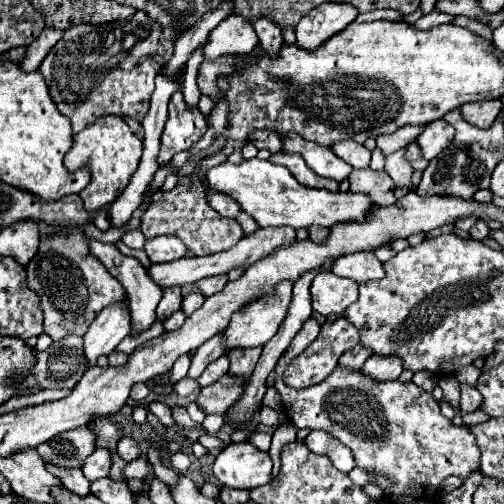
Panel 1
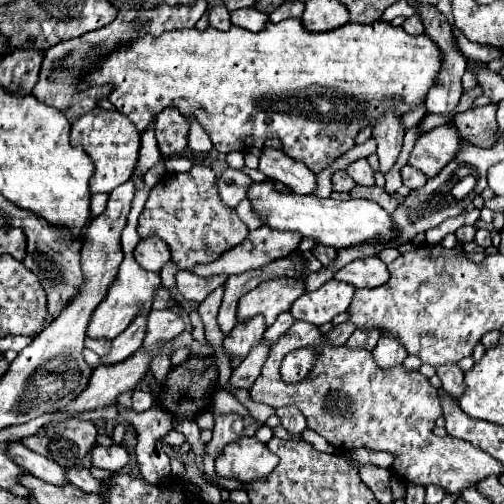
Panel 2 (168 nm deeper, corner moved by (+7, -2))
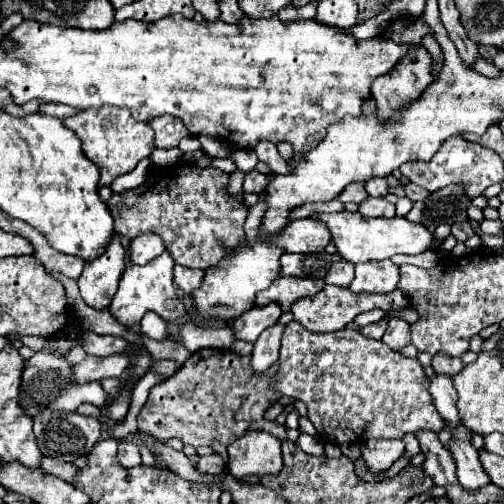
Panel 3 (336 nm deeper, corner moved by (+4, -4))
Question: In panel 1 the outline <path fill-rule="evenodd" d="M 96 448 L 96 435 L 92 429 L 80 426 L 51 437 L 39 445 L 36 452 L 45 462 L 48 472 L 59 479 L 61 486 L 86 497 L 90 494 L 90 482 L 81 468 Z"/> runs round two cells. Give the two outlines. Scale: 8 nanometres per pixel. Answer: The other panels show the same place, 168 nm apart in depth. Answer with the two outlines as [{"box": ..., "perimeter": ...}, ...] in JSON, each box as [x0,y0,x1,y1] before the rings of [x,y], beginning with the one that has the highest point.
[{"box":[36,426,97,468],"perimeter":[[[87,426],[58,433],[36,448],[44,462],[57,467],[82,468],[97,448],[96,435]]]},{"box":[45,462,90,497],"perimeter":[[[45,462],[45,467],[48,472],[59,479],[61,486],[64,486],[68,491],[80,497],[90,494],[90,482],[84,476],[81,468],[57,467],[57,465],[47,462]]]}]

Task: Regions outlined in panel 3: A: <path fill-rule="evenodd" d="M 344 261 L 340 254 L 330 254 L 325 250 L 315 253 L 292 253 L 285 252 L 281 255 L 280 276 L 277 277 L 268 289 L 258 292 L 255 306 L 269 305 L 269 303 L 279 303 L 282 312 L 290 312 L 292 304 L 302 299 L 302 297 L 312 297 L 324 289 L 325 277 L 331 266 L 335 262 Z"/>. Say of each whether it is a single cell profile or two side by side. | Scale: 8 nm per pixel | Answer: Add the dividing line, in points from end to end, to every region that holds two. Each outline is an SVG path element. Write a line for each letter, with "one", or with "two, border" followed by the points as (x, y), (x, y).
A: two, border (280, 276), (290, 275), (324, 279)

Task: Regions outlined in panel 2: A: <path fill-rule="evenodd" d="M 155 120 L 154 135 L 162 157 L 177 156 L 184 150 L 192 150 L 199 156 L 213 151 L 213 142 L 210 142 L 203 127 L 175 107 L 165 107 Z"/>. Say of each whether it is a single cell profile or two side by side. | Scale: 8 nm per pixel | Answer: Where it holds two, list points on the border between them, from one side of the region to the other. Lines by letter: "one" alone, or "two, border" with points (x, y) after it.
A: two, border (187, 117), (187, 133), (187, 149)

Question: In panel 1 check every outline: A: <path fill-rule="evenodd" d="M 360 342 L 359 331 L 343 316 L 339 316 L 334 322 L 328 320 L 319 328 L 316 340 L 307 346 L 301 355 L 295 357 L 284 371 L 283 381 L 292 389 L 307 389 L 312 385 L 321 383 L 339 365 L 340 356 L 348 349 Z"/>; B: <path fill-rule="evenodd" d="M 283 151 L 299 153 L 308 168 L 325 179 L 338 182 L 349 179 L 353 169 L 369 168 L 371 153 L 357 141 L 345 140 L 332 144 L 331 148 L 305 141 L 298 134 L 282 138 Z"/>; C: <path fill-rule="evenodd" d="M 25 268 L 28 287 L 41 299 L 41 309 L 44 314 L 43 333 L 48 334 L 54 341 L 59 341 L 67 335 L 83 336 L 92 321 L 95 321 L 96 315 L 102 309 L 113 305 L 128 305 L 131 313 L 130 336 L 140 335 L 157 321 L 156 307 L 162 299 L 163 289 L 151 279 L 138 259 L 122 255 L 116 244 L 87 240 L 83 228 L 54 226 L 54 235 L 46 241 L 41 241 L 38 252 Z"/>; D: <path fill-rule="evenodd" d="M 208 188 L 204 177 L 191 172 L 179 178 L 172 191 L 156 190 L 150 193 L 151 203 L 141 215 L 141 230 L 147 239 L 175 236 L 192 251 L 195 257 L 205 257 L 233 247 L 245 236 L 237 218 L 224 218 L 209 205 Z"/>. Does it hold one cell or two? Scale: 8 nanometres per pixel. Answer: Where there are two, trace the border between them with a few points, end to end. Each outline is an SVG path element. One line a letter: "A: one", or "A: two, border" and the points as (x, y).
A: one
B: two, border (331, 148), (342, 159), (353, 168)
C: two, border (88, 240), (88, 250), (122, 286), (127, 303)
D: one

